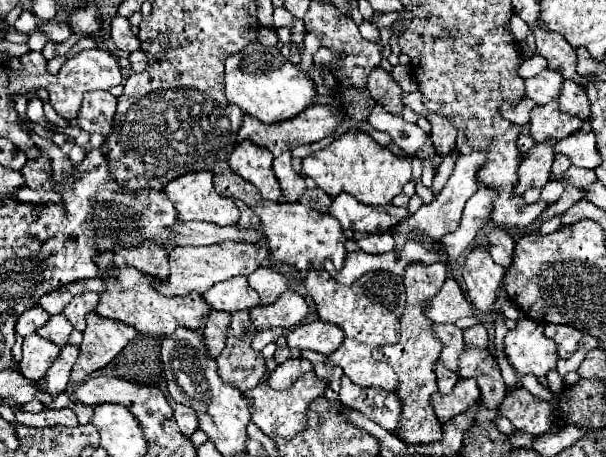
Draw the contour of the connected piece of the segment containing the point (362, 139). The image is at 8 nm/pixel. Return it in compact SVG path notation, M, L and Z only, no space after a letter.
M346 132L324 150L310 154L302 160L302 174L312 178L332 198L346 192L368 206L388 206L402 192L402 186L412 180L410 160L394 156L366 132Z

